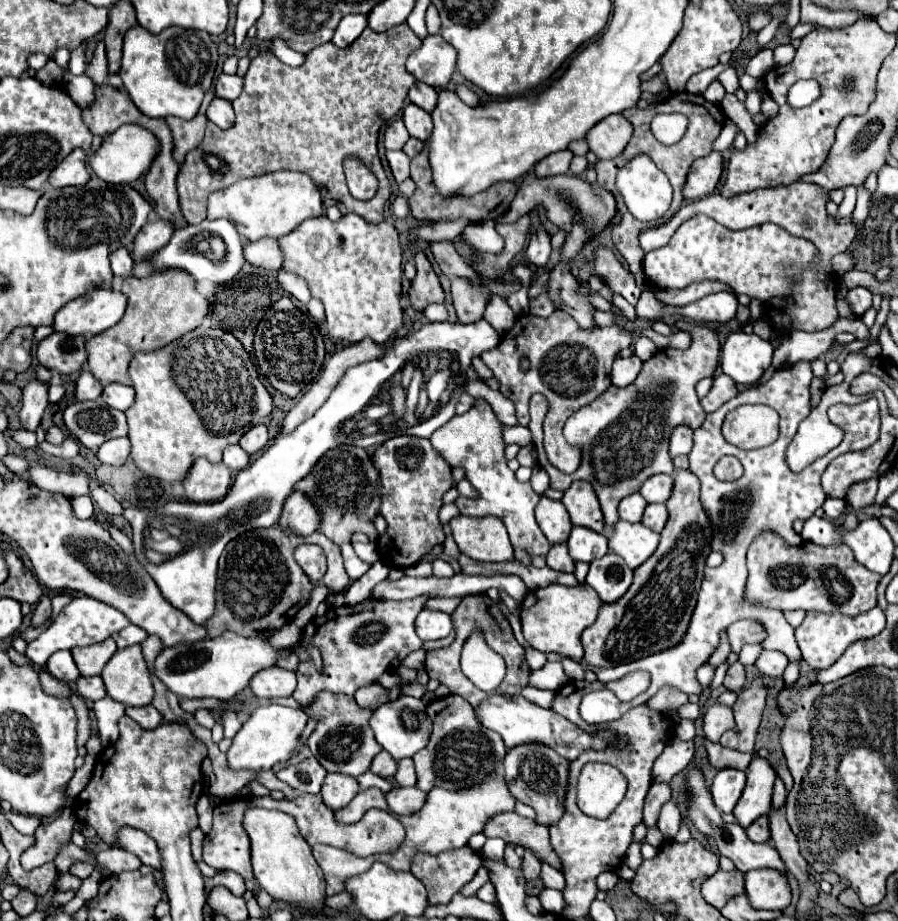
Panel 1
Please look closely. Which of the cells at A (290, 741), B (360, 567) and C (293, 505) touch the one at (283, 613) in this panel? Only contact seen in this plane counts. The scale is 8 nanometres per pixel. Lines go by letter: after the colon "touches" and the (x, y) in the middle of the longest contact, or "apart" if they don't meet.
A: apart
B: touches (343, 565)
C: touches (294, 532)

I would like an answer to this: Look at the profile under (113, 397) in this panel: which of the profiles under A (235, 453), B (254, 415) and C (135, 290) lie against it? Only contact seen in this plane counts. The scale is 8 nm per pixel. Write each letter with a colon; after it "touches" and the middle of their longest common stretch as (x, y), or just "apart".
A: apart
B: touches (133, 399)
C: touches (118, 383)

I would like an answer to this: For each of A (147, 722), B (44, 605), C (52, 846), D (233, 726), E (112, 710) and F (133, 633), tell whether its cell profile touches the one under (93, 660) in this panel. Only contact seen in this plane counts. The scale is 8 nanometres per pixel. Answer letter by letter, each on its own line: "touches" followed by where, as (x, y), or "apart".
A: apart
B: apart
C: apart
D: apart
E: apart
F: touches (114, 641)

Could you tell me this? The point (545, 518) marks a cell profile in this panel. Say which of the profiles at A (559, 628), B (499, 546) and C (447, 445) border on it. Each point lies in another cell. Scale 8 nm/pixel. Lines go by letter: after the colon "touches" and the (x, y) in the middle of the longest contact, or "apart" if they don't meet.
A: apart
B: apart
C: touches (538, 524)

